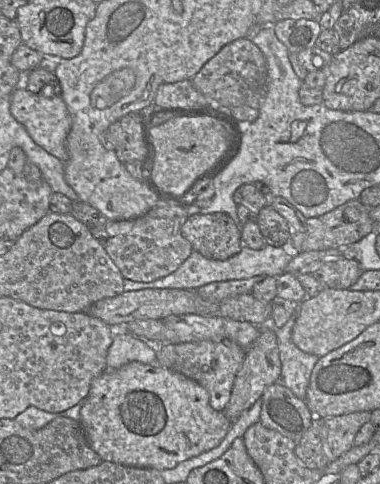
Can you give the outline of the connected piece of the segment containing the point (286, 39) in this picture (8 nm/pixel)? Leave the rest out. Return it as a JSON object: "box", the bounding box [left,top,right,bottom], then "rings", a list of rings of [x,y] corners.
{"box":[274,19,322,54],"rings":[[[284,19],[275,23],[274,31],[289,52],[298,54],[315,45],[322,28],[314,19]]]}

